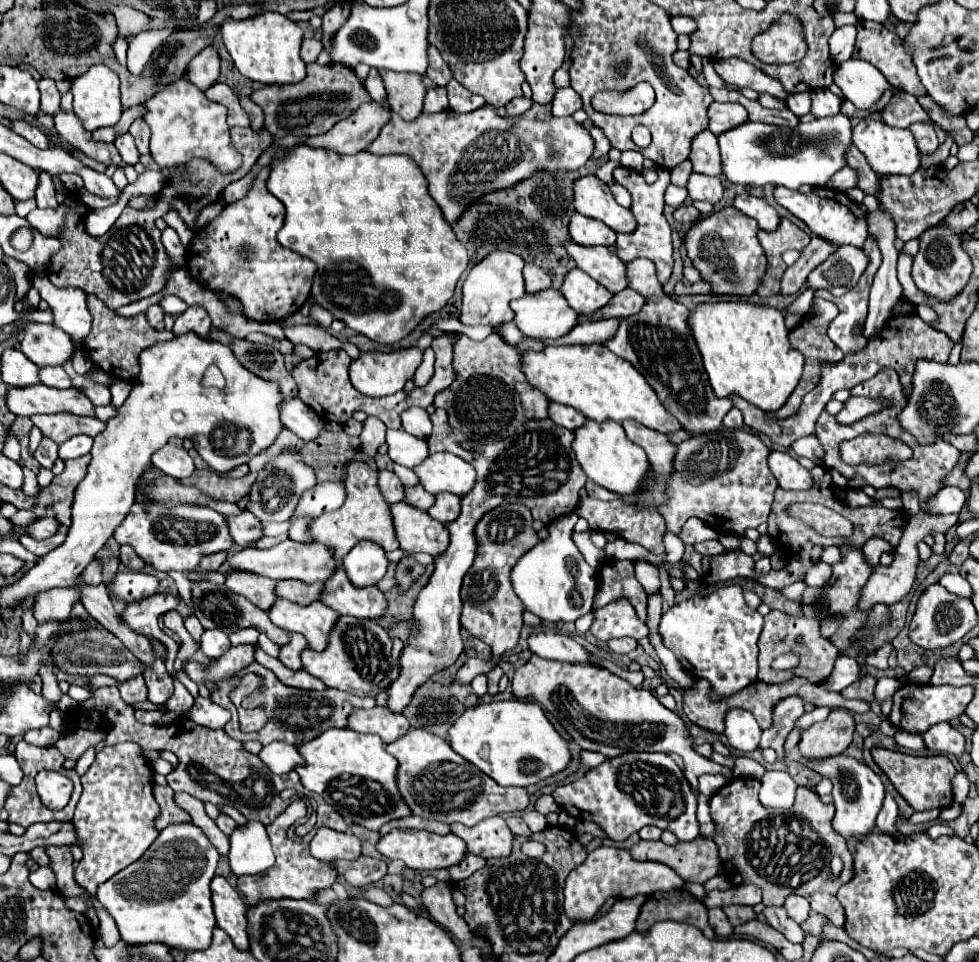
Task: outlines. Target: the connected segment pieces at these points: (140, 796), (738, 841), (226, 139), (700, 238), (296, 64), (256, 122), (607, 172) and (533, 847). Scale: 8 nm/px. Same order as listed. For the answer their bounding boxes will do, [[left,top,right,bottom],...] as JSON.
[[72,742,158,894],[710,778,854,926],[146,78,242,174],[684,206,766,296],[220,12,306,84],[238,96,264,128],[594,160,620,184],[522,840,544,858]]

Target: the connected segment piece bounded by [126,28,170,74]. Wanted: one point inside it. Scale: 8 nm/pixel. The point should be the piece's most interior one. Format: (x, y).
(140, 48)

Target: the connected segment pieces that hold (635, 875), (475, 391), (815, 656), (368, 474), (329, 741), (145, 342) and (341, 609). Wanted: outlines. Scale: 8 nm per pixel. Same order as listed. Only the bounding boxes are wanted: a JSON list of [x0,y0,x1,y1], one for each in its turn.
[[564,846,684,922],[434,334,550,444],[758,610,838,684],[312,462,398,560],[298,728,412,832],[86,296,174,380],[322,568,386,620]]

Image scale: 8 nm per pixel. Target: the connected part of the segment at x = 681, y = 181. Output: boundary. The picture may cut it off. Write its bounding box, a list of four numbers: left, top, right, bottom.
[670,160,692,186]

